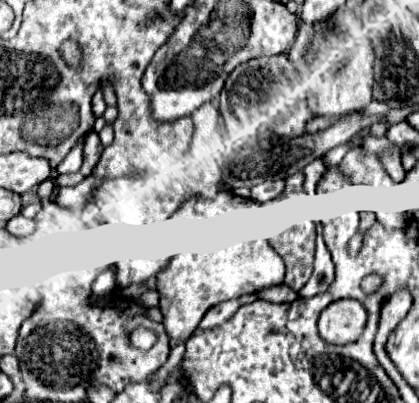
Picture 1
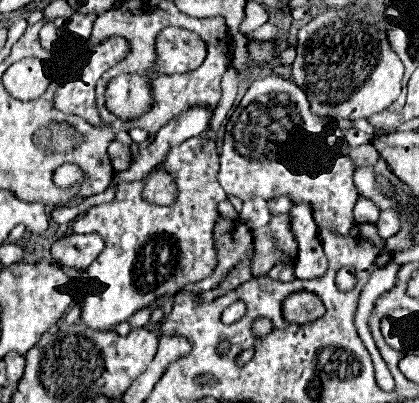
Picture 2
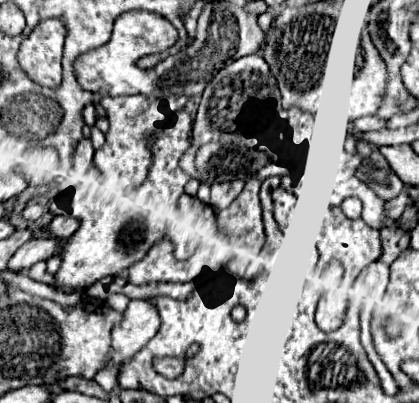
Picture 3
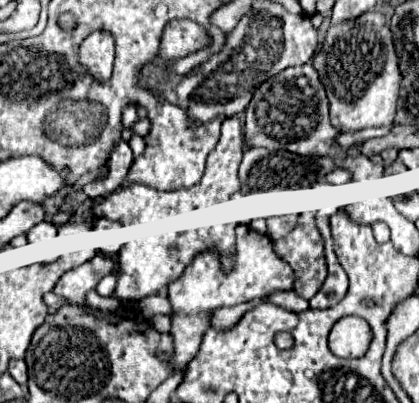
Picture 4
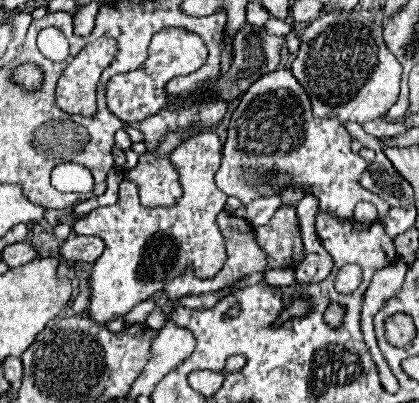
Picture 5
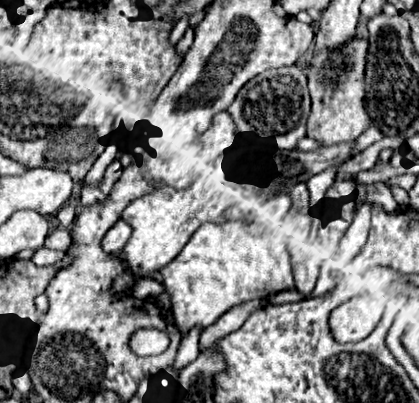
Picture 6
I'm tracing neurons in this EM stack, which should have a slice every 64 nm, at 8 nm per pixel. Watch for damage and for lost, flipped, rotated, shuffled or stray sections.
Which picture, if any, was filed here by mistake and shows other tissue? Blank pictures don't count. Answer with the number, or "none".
none

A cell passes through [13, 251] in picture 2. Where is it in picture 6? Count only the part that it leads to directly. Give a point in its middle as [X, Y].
[44, 257]

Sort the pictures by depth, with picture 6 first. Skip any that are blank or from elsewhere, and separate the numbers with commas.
6, 1, 4, 3, 5, 2

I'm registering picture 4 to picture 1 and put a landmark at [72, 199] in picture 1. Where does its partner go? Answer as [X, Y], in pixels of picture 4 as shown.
[97, 207]

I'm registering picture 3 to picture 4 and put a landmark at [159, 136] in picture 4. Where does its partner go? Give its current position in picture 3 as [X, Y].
[116, 127]

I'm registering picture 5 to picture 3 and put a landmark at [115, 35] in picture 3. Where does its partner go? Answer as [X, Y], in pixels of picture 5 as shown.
[149, 57]

